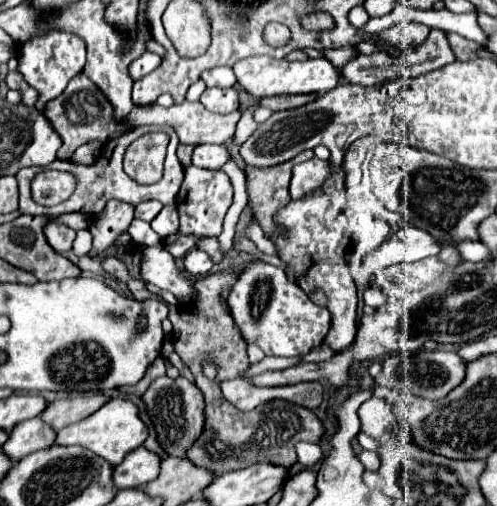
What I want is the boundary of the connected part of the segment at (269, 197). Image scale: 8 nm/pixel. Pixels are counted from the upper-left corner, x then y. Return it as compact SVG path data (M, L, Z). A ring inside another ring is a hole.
M302 151L296 159L274 167L252 167L246 165L246 191L248 191L248 207L252 219L258 221L264 235L276 235L282 225L274 221L274 215L290 203L290 177L292 167L306 159L312 159L312 151Z

